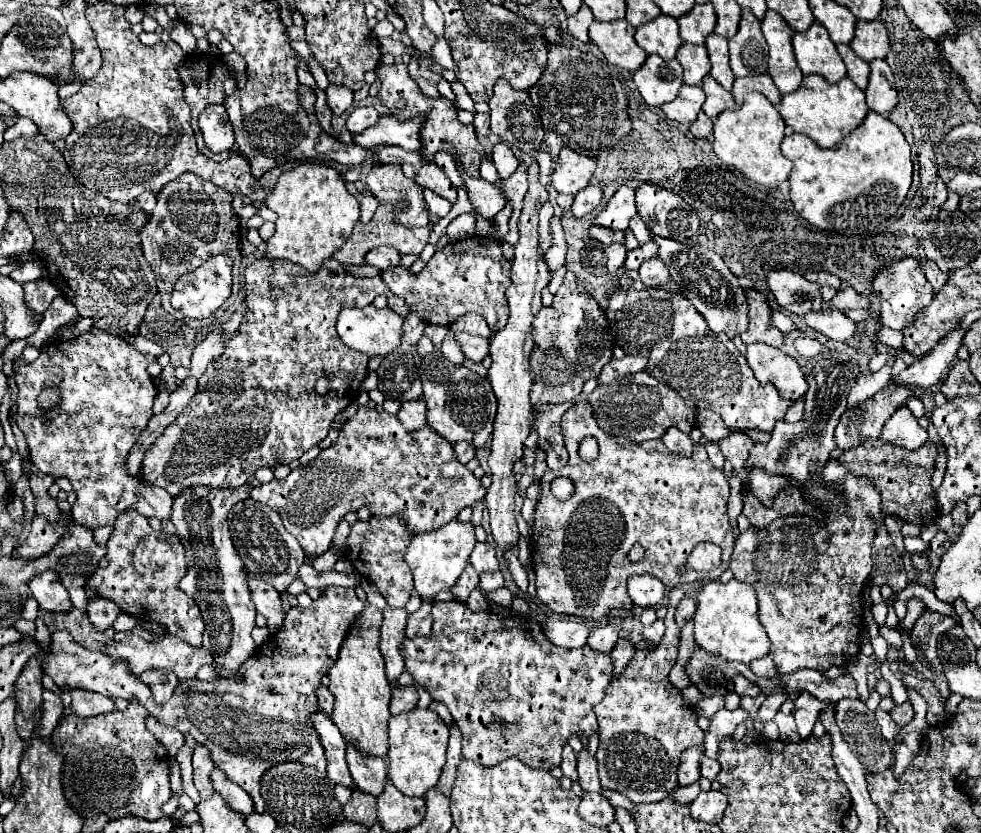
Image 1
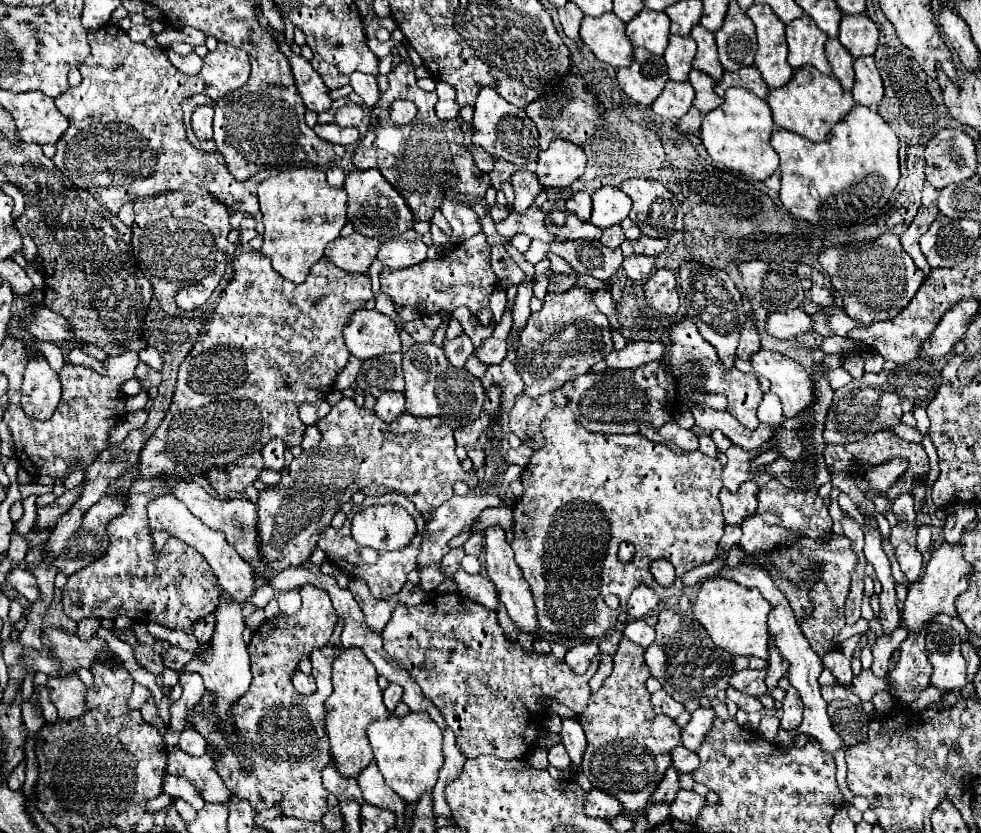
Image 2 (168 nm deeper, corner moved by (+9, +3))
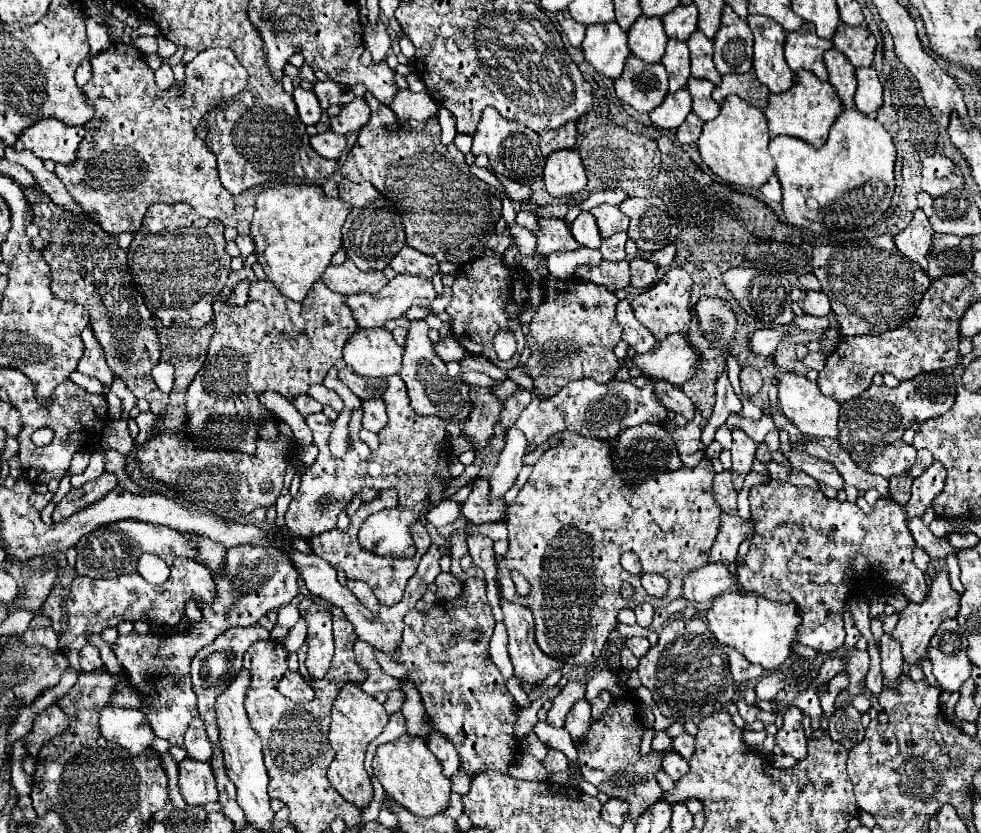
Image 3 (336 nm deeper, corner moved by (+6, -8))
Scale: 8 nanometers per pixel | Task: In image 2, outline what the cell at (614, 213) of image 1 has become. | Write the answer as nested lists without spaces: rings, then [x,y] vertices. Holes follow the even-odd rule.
[[[604,186],[592,194],[592,218],[590,222],[598,228],[610,228],[614,224],[620,224],[632,206],[632,200],[620,190],[612,186]]]

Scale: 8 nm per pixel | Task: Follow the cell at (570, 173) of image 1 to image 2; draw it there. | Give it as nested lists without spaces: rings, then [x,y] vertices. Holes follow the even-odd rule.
[[[554,140],[546,152],[540,152],[536,174],[544,188],[568,188],[584,174],[586,154],[582,148]]]

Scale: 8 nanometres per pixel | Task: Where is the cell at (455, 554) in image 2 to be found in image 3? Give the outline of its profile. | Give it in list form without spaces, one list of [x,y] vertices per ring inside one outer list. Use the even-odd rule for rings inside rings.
[[[455,531],[451,535],[451,545],[453,545],[453,559],[461,559],[467,553],[467,543],[465,543],[465,533],[463,531]]]

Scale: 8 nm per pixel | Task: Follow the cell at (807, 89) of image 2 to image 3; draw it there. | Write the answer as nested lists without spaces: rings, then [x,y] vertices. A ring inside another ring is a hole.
[[[803,69],[795,73],[795,83],[789,91],[769,95],[765,117],[767,117],[771,137],[791,135],[811,143],[813,147],[821,147],[827,141],[827,133],[841,111],[843,111],[843,105],[837,97],[837,91],[827,81],[821,81],[811,71]]]

